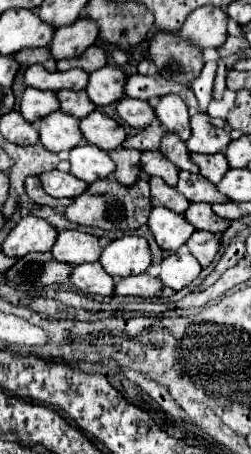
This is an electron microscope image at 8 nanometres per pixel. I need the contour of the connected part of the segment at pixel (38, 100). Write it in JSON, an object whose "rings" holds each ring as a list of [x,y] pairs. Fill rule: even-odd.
{"rings":[[[38,89],[24,91],[22,103],[20,103],[20,115],[28,123],[34,123],[34,121],[38,121],[54,111],[58,111],[56,93],[46,93],[46,91],[38,91]]]}

